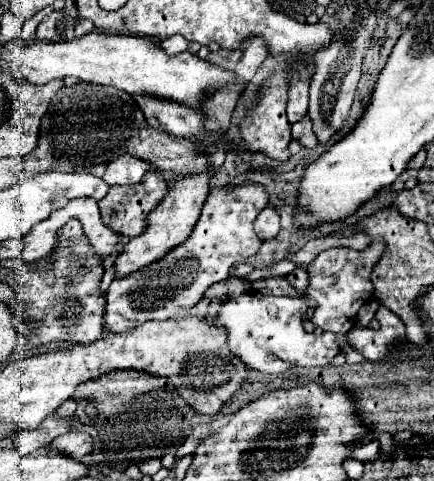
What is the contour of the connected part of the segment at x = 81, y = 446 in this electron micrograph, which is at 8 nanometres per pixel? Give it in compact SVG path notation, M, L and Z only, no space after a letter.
M69 432L51 442L51 446L67 456L83 458L93 450L93 438L87 432Z

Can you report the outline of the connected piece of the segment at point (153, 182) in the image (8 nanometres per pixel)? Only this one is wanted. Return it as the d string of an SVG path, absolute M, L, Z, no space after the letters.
M149 170L147 176L143 176L141 182L135 186L129 186L129 188L125 188L125 186L113 188L111 186L107 196L103 200L99 200L99 210L101 210L103 222L123 236L139 236L147 230L147 216L167 196L167 192L169 192L167 180L157 170Z

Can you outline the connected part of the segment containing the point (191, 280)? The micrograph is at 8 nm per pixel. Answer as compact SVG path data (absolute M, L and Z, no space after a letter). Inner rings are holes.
M251 182L235 188L233 192L225 188L213 188L195 226L195 234L187 244L179 244L175 252L169 252L155 268L147 272L135 272L127 280L113 280L107 292L105 328L113 332L125 332L135 324L147 320L169 320L181 314L181 310L195 306L203 292L229 276L231 266L241 264L245 258L253 256L261 248L261 240L253 232L253 222L257 214L267 206L267 192ZM121 318L131 322L121 322Z

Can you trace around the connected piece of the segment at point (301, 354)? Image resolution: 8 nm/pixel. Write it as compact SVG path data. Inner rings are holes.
M245 292L239 298L231 298L221 306L215 324L227 330L229 350L243 360L247 368L259 372L285 372L293 366L327 366L339 352L335 334L323 334L315 338L303 328L303 314L307 302L303 298L289 296L263 296L261 292Z

